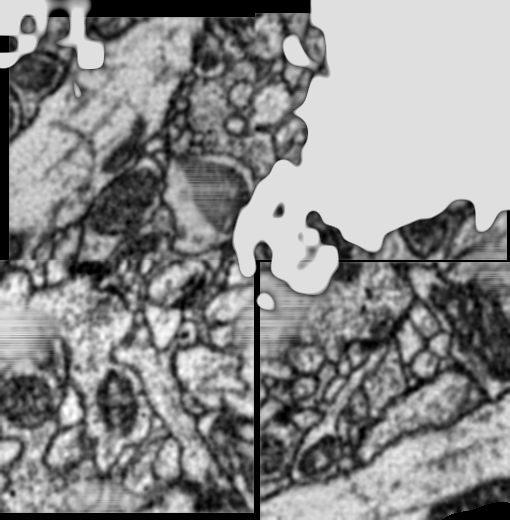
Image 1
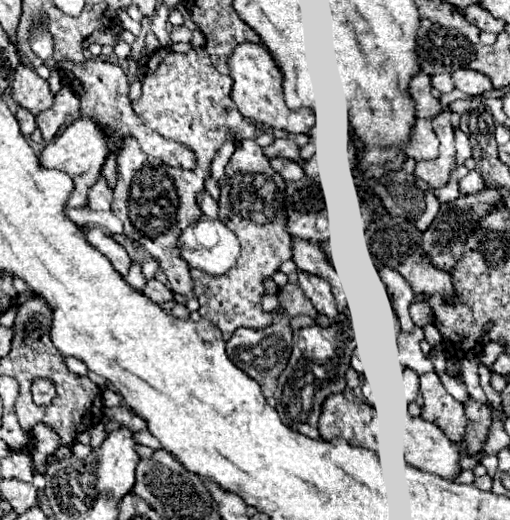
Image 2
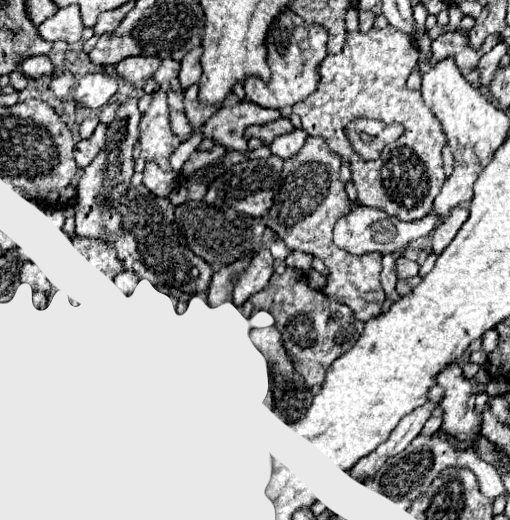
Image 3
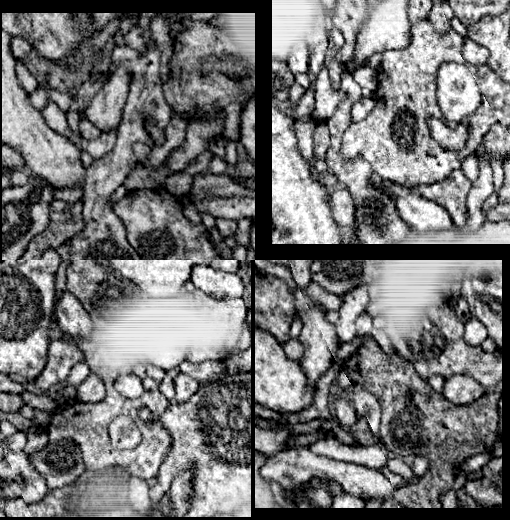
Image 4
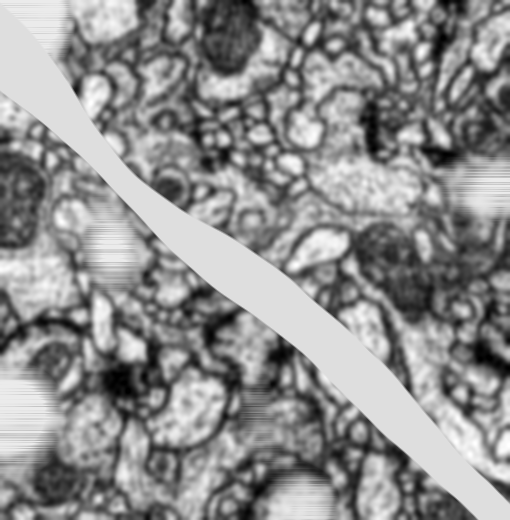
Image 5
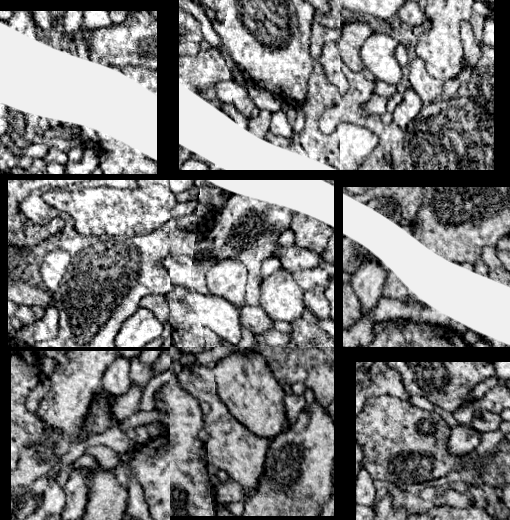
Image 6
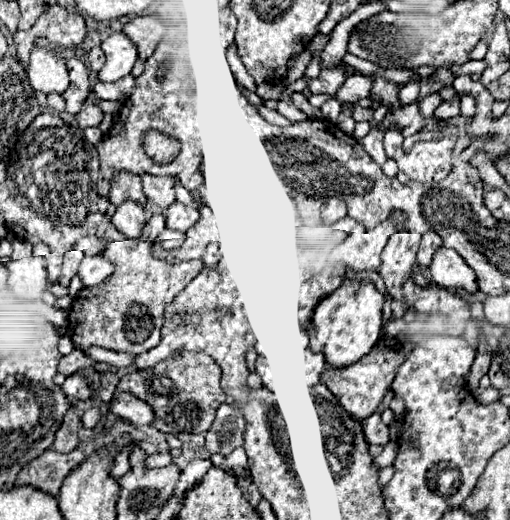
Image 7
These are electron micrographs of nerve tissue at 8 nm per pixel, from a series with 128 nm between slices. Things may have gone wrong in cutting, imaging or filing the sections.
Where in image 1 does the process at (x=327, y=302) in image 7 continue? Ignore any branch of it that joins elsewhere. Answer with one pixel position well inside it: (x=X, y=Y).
(x=439, y=403)

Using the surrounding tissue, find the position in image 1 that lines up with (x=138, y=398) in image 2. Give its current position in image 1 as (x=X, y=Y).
(x=156, y=107)

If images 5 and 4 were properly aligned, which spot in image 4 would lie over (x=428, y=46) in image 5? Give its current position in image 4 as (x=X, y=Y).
(x=328, y=7)

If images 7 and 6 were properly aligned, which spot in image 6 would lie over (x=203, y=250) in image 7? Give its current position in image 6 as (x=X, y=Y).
(x=325, y=297)

